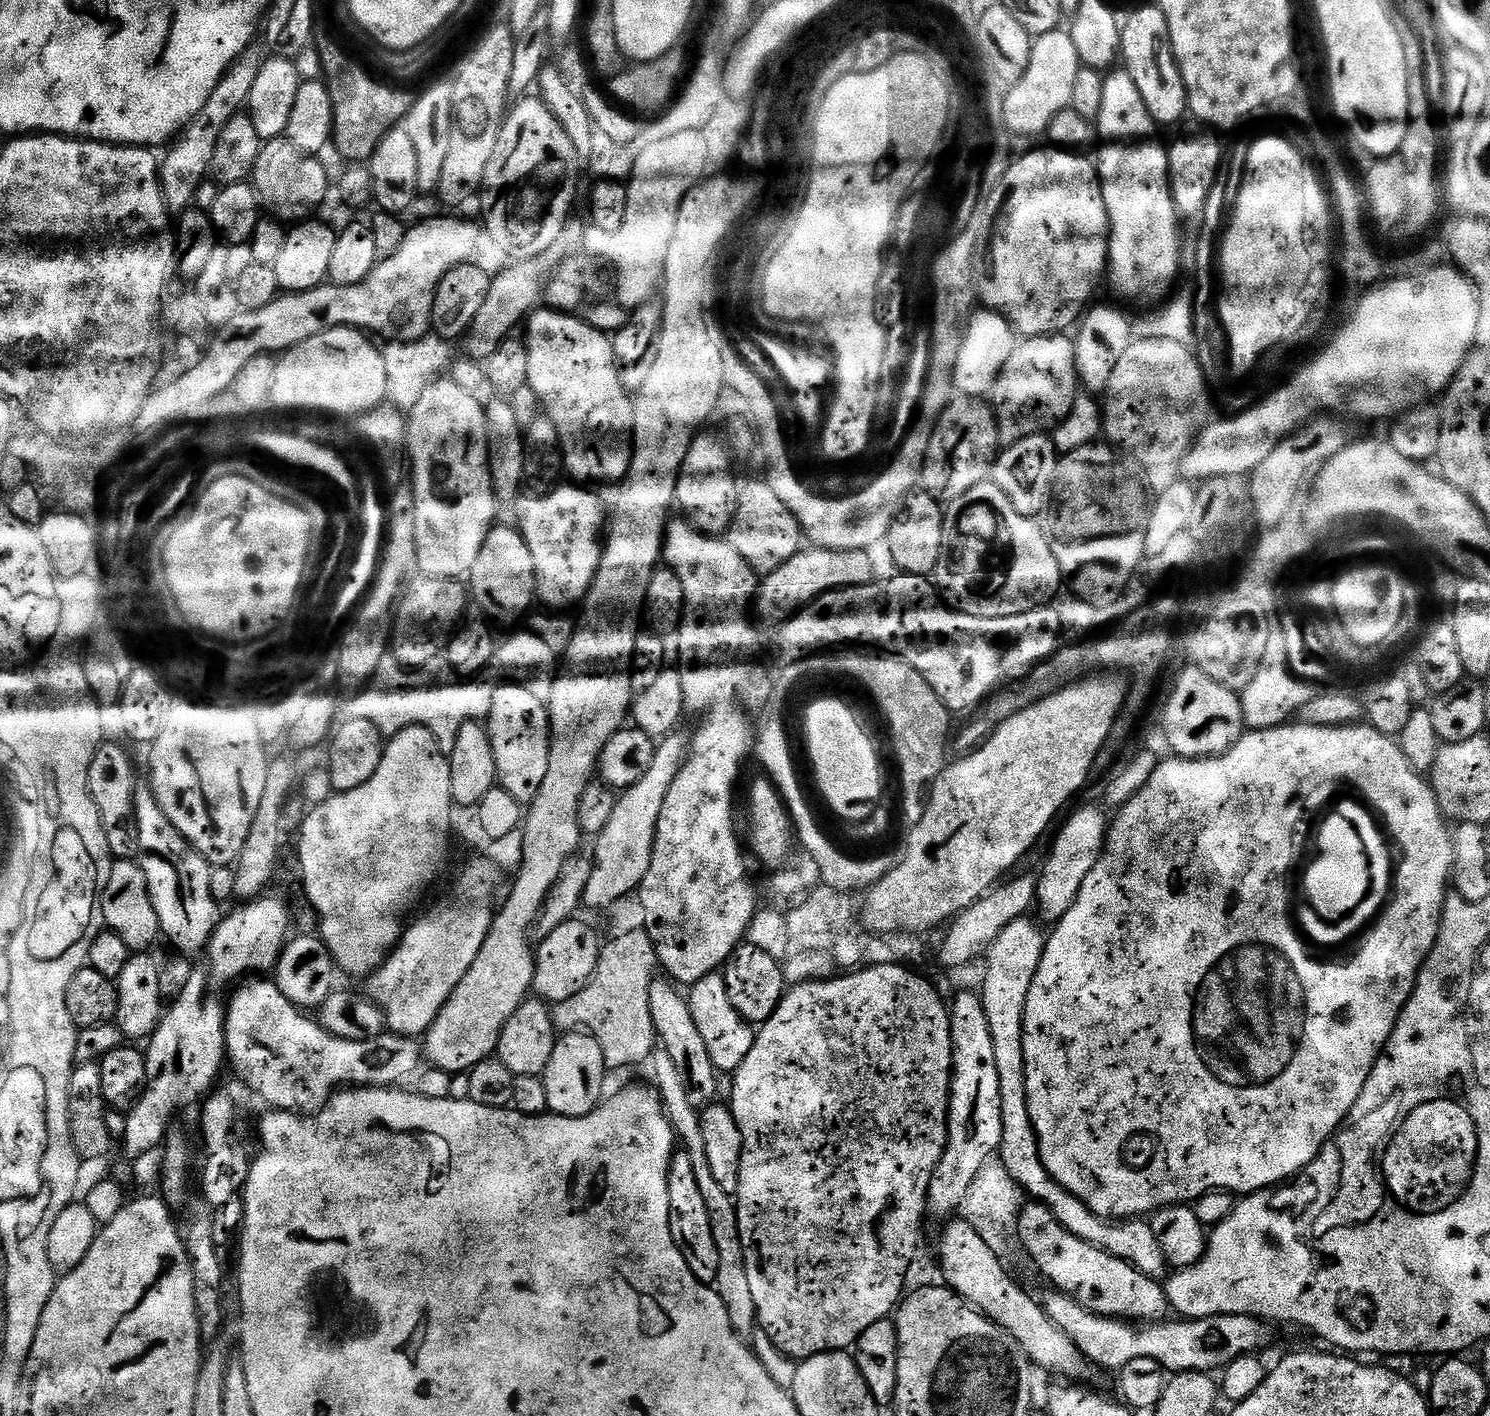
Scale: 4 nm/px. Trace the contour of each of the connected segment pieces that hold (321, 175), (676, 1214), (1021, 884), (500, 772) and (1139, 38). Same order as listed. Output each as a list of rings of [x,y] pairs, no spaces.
[[[287,138],[263,141],[250,173],[259,203],[284,216],[304,218],[315,213],[312,211],[328,196],[328,172],[316,160],[315,155],[300,151]]]
[[[680,1150],[673,1155],[668,1171],[668,1213],[670,1230],[678,1250],[686,1258],[690,1270],[704,1284],[711,1285],[718,1278],[718,1247],[710,1226],[710,1215],[698,1186],[697,1175],[688,1151]]]
[[[1035,875],[1022,876],[1010,883],[1003,883],[994,888],[978,903],[974,903],[967,911],[960,913],[949,925],[938,952],[939,960],[950,968],[964,966],[980,957],[991,948],[1006,926],[1021,921],[1029,909],[1035,905],[1038,878]]]
[[[520,684],[492,688],[486,727],[492,740],[499,787],[506,789],[522,806],[531,805],[546,778],[546,766],[550,766],[552,725],[545,701]]]
[[[1159,6],[1152,8],[1140,8],[1132,12],[1122,24],[1122,60],[1125,60],[1126,70],[1134,78],[1142,98],[1146,102],[1148,112],[1151,113],[1157,125],[1172,124],[1180,115],[1185,115],[1188,94],[1184,86],[1184,79],[1180,73],[1180,67],[1176,65],[1176,55],[1172,53],[1172,45],[1168,42],[1168,23],[1164,12]]]

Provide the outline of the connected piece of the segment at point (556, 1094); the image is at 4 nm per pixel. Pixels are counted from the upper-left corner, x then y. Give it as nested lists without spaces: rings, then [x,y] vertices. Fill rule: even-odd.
[[[584,1030],[563,1033],[557,1039],[550,1054],[550,1062],[542,1073],[544,1080],[544,1100],[548,1103],[547,1111],[558,1116],[585,1116],[599,1108],[605,1099],[604,1055],[602,1046],[595,1037]]]

